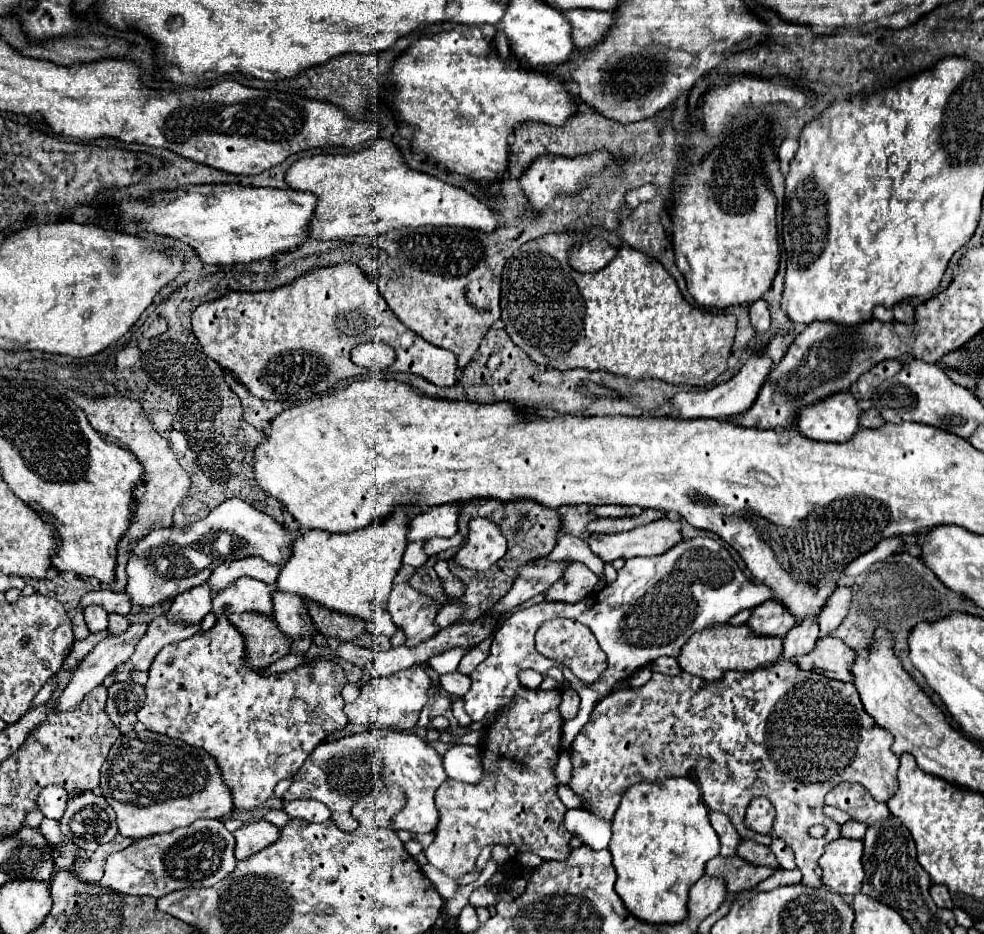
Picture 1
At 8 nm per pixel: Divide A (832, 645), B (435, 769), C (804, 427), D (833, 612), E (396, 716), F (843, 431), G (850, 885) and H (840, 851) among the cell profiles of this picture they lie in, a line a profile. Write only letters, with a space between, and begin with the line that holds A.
A
B
C F
D
E
G H

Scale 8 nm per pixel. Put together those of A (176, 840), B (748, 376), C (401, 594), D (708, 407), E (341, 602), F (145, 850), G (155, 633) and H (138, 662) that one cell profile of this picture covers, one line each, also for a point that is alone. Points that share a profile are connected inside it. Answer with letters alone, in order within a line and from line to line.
A F
B D
C
E
G H

